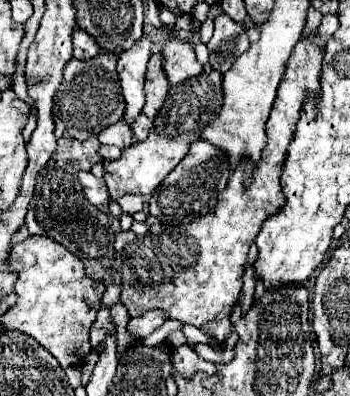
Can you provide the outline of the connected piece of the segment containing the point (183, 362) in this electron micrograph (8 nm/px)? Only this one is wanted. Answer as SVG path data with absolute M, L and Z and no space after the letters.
M187 344L179 346L173 350L171 354L173 358L173 368L183 376L183 378L189 378L193 376L197 370L201 372L207 372L207 374L215 374L215 366L211 362L205 362L201 356L195 354L195 350Z

